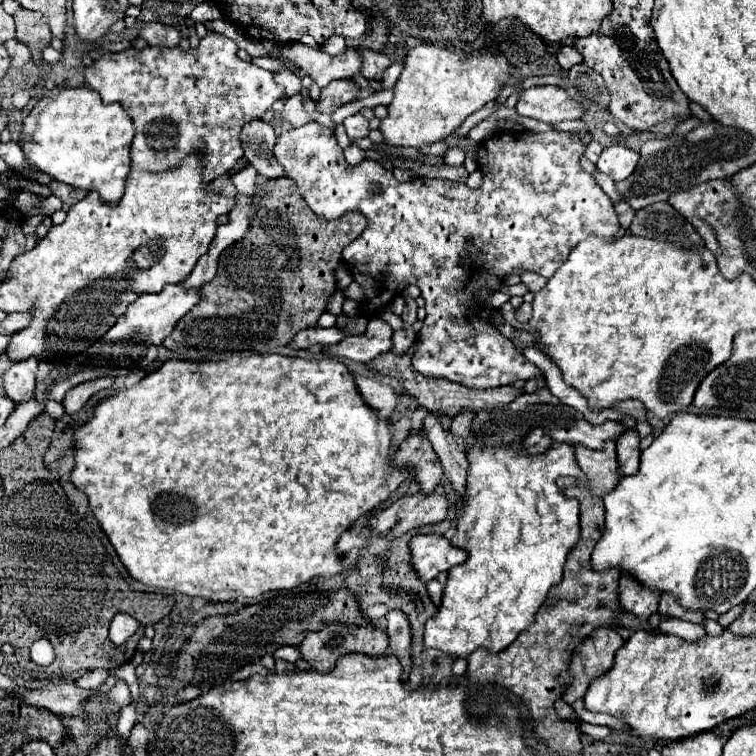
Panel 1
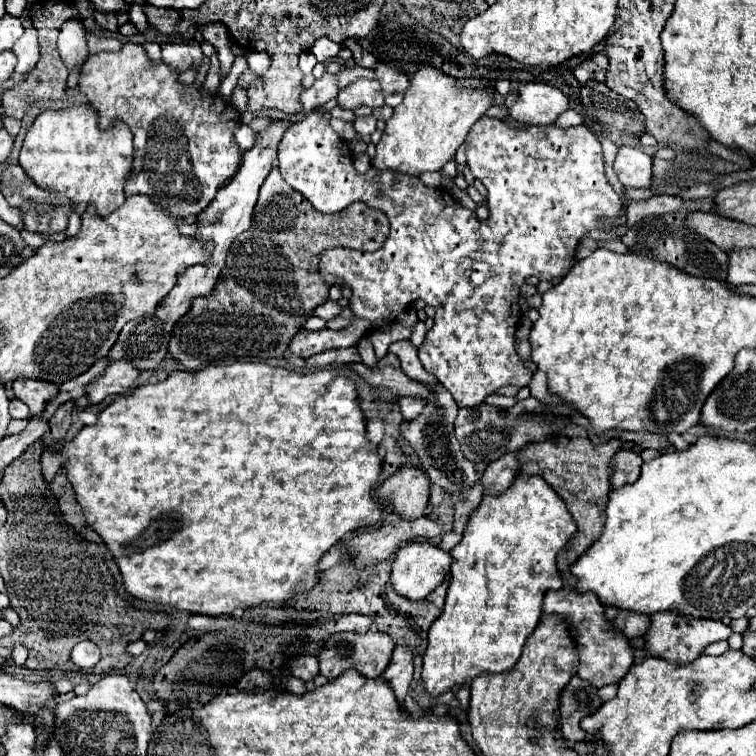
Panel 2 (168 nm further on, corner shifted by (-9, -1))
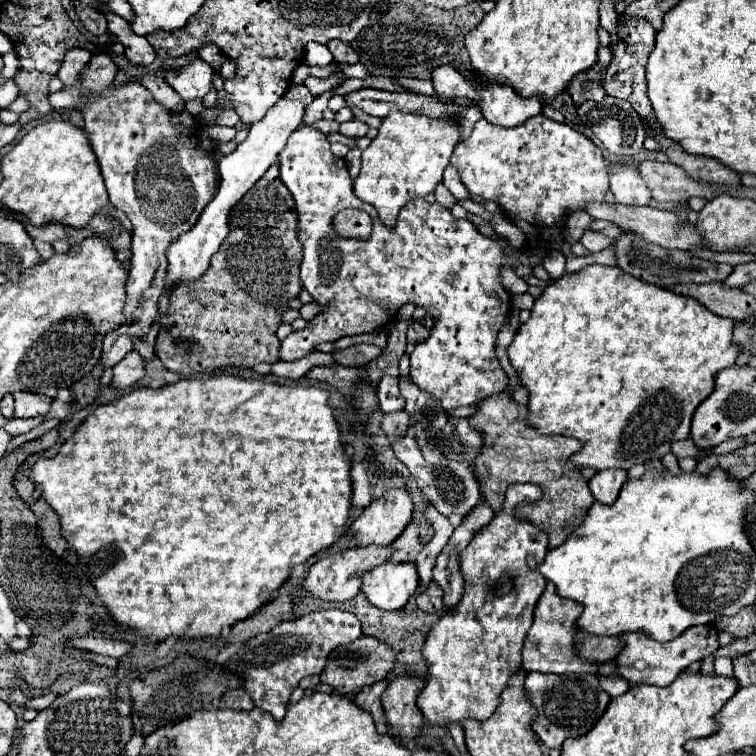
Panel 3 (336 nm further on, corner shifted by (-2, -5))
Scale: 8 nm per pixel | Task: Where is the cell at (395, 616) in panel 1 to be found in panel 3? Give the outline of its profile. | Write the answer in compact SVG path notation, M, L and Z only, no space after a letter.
M389 680L383 682L375 682L371 686L365 686L357 696L355 696L355 704L361 706L363 710L367 710L377 726L379 734L389 734L389 726L385 724L385 714L383 714L383 706L381 706L381 694L387 688Z

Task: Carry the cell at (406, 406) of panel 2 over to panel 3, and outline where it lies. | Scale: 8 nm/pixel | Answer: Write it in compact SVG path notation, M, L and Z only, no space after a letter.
M385 376L377 386L377 398L383 412L397 412L403 410L403 396L399 392L399 378Z

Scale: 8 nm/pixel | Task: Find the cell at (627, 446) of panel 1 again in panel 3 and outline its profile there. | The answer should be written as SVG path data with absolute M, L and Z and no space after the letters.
M603 470L603 472L597 472L589 480L589 488L591 488L591 494L597 502L615 504L625 480L627 480L625 470Z

